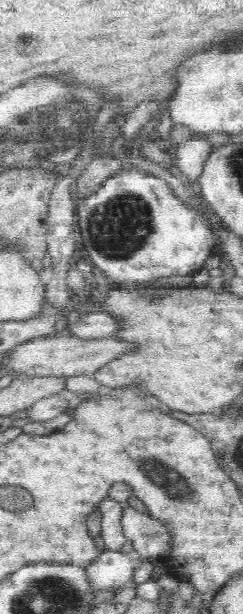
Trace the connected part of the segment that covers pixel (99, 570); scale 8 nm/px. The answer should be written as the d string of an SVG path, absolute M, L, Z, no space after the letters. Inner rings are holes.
M105 549L96 560L96 564L88 567L94 589L98 592L103 588L124 587L124 584L134 578L138 568L142 568L146 561L136 549L126 553Z

